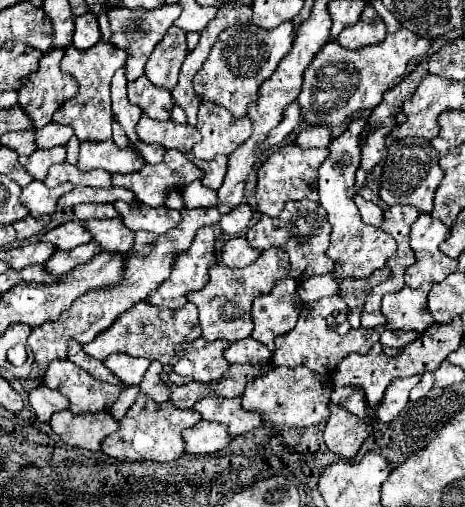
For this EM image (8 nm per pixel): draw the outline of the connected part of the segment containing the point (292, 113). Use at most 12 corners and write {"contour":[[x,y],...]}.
{"contour":[[299,105],[285,107],[283,121],[269,133],[261,151],[269,151],[299,125]]}

